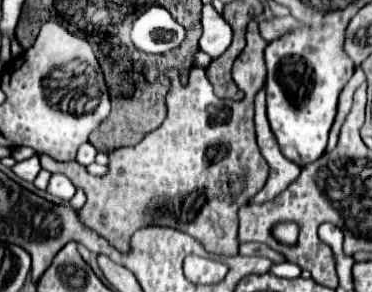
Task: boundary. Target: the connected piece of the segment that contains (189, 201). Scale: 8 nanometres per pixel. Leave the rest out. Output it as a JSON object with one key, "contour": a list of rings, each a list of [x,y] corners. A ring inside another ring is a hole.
{"contour":[[[249,21],[247,25],[247,45],[233,63],[231,77],[245,91],[245,97],[241,101],[229,101],[215,97],[213,86],[206,76],[205,69],[193,67],[189,73],[187,85],[171,85],[167,93],[167,117],[163,125],[135,147],[121,147],[109,153],[107,163],[107,175],[93,177],[85,171],[83,165],[77,161],[65,161],[59,163],[51,159],[49,155],[39,155],[41,167],[49,173],[63,173],[67,175],[75,187],[81,187],[89,195],[89,203],[83,205],[79,211],[81,223],[101,237],[105,237],[115,249],[129,251],[129,237],[145,227],[145,225],[161,225],[161,227],[173,227],[181,229],[183,233],[189,233],[209,253],[217,255],[237,255],[239,243],[237,243],[237,211],[241,205],[245,205],[267,181],[269,165],[263,159],[257,141],[255,141],[255,125],[253,125],[253,99],[257,91],[265,83],[265,59],[263,49],[267,43],[261,39],[257,31],[257,21]],[[251,151],[251,173],[247,167],[247,153]]]}

